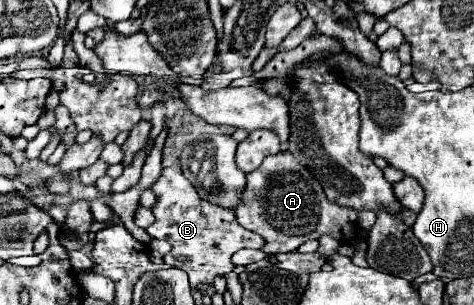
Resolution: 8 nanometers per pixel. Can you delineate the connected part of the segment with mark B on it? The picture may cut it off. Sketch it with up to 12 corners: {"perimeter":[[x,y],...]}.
{"perimeter":[[179,160],[153,184],[151,238],[191,288],[263,246],[233,212],[199,198]]}

